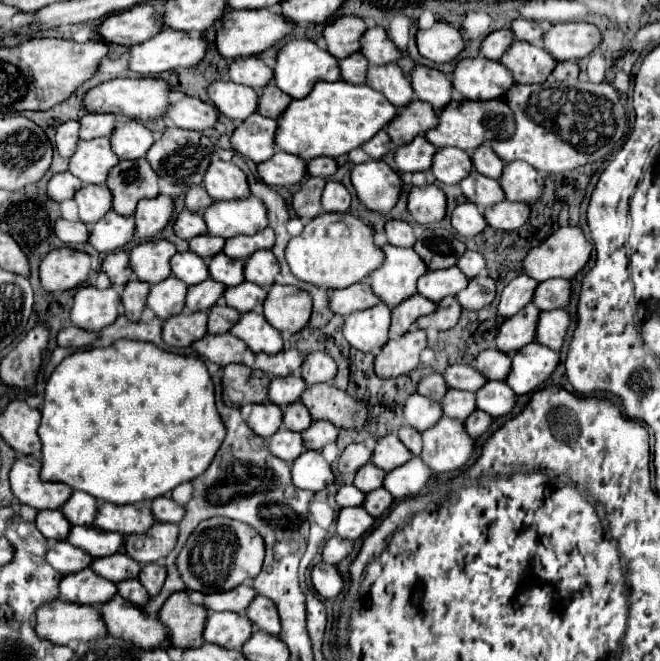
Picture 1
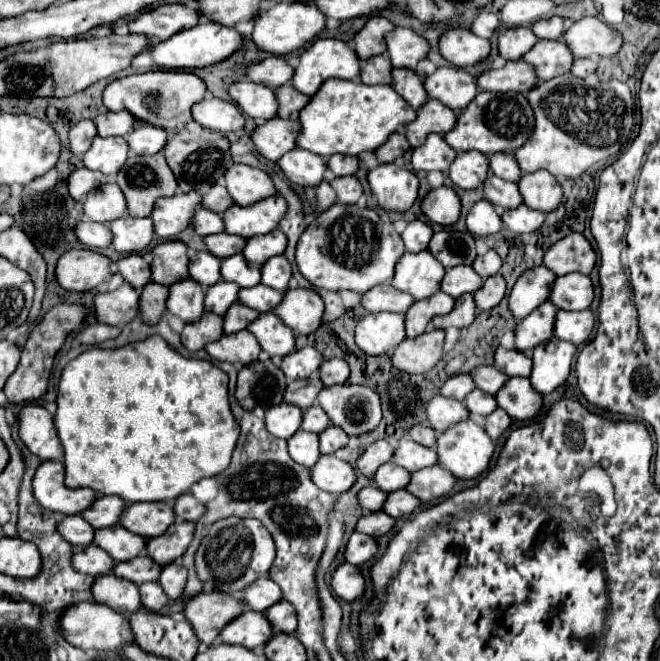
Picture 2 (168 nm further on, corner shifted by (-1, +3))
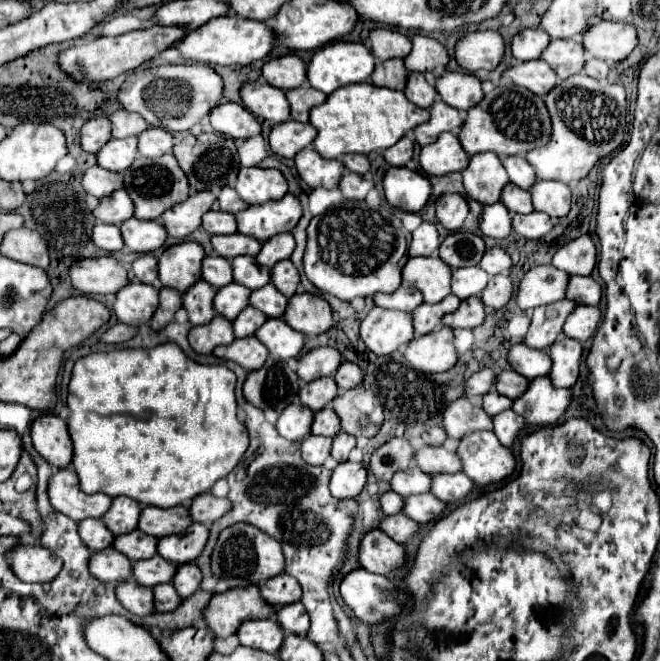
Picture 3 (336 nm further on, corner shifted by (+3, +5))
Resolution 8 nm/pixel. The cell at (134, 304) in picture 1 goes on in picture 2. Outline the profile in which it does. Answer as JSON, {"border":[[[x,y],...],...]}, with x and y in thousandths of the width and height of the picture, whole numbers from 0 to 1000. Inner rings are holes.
{"border":[[[226,428],[214,440],[214,458],[211,458],[211,480],[223,492],[238,492],[244,477],[250,474],[250,455],[253,455],[253,434],[241,428]]]}

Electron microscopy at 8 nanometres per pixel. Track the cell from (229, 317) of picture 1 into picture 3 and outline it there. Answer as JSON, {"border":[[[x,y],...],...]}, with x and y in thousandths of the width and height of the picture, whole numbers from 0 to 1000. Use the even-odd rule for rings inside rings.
{"border":[[[374,461],[362,474],[362,480],[353,486],[353,504],[356,504],[356,510],[383,507],[398,492],[402,483],[405,483],[405,477],[398,477],[392,467],[383,467],[380,461]]]}

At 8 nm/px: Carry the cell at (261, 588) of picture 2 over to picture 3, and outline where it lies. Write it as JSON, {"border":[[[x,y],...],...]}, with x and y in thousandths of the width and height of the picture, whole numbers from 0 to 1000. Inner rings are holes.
{"border":[[[432,867],[405,876],[392,891],[395,891],[395,903],[408,915],[423,915],[426,918],[426,915],[453,909],[453,882],[447,882],[447,876],[441,876]]]}

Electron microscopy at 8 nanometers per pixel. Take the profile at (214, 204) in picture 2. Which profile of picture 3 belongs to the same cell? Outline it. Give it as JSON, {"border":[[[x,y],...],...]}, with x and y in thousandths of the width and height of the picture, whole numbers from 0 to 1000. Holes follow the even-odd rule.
{"border":[[[338,283],[332,298],[329,298],[329,316],[332,319],[344,319],[344,322],[359,322],[365,319],[368,313],[374,313],[359,295],[356,295],[356,286],[350,283]]]}

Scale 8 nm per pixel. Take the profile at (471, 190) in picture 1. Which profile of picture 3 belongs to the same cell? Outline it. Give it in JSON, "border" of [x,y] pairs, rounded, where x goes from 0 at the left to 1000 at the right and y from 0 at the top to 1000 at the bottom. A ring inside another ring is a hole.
{"border":[[[768,277],[762,283],[762,289],[759,289],[759,307],[768,310],[768,316],[774,322],[805,322],[808,319],[802,289],[783,283],[780,277]]]}

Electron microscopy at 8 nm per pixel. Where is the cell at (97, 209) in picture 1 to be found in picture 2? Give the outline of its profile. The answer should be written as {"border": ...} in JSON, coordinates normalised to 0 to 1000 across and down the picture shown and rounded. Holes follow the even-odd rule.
{"border":[[[177,277],[153,280],[153,286],[138,289],[126,307],[126,319],[138,334],[168,337],[192,325],[192,307]]]}

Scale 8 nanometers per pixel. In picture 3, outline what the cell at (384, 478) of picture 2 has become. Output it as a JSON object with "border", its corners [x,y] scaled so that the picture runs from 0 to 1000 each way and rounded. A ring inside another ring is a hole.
{"border":[[[617,707],[611,713],[602,713],[592,722],[592,740],[605,746],[608,752],[614,749],[632,749],[632,746],[647,746],[653,731],[653,719],[635,713],[632,707]]]}

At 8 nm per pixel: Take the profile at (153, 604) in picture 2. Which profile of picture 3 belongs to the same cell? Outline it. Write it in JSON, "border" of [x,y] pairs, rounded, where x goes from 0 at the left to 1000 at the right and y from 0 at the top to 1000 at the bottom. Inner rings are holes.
{"border":[[[259,882],[235,885],[232,888],[232,903],[235,903],[235,924],[238,927],[262,924],[274,912],[274,903],[268,900],[268,894],[265,894],[265,888]]]}

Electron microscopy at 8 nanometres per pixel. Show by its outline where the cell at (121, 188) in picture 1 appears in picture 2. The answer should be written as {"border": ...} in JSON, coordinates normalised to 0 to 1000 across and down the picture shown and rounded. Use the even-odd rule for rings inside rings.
{"border":[[[247,231],[235,234],[198,234],[186,256],[177,262],[177,280],[183,283],[189,301],[192,301],[192,316],[198,328],[226,328],[235,304],[244,298],[259,298],[268,292],[268,274],[265,265],[259,262],[259,253],[253,250]]]}

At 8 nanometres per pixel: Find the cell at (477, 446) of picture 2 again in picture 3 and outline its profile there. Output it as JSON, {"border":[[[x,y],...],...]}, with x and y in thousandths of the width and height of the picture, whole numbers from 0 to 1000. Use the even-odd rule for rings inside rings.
{"border":[[[717,652],[702,658],[689,685],[702,703],[698,713],[726,737],[759,728],[780,710],[774,679],[762,676],[747,652]]]}

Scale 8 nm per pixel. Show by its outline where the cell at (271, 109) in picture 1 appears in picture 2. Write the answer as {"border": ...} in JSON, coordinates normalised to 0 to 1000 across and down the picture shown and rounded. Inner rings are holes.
{"border":[[[441,126],[420,135],[420,150],[423,150],[423,177],[441,183],[453,180],[453,168],[468,156],[468,147],[444,135]]]}

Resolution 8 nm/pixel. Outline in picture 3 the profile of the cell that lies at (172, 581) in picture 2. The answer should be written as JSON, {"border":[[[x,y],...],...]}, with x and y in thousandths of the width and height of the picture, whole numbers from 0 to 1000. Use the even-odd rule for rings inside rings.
{"border":[[[277,852],[268,858],[268,867],[259,879],[268,888],[268,897],[274,906],[280,906],[286,897],[295,897],[305,882],[305,864],[295,852]]]}

